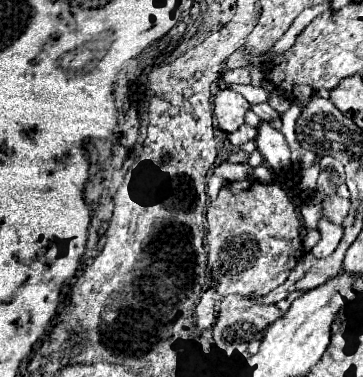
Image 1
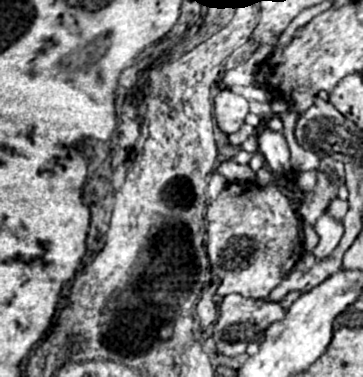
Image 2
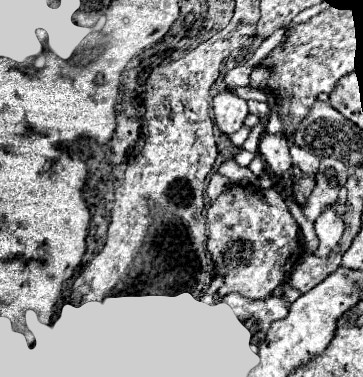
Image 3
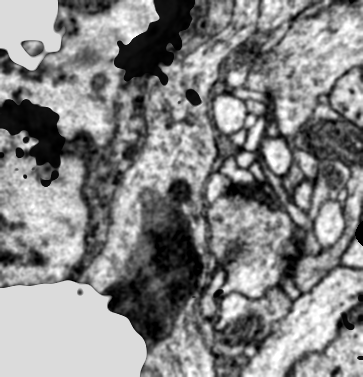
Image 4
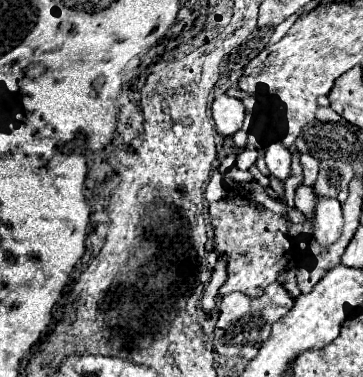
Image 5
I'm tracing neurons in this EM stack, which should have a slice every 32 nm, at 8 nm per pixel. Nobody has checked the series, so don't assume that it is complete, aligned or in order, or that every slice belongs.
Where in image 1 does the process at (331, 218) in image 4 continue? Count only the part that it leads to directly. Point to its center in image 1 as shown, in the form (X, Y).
(331, 236)

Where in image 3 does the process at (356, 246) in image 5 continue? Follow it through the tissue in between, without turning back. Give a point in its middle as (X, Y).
(359, 257)

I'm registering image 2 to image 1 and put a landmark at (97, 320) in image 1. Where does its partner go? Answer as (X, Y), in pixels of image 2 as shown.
(97, 320)

